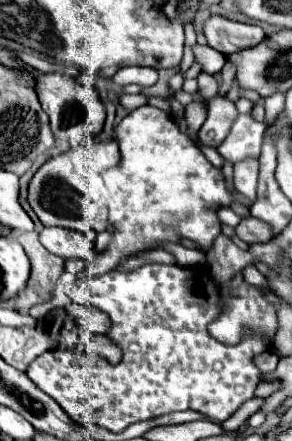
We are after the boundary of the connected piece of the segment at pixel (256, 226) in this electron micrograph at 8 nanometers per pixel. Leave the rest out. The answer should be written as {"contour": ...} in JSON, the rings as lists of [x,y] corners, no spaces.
{"contour":[[[247,216],[243,218],[237,228],[235,228],[235,234],[247,242],[247,244],[255,244],[255,242],[269,242],[275,238],[275,232],[269,224],[265,224],[263,220],[259,218],[253,218],[253,216]]]}

